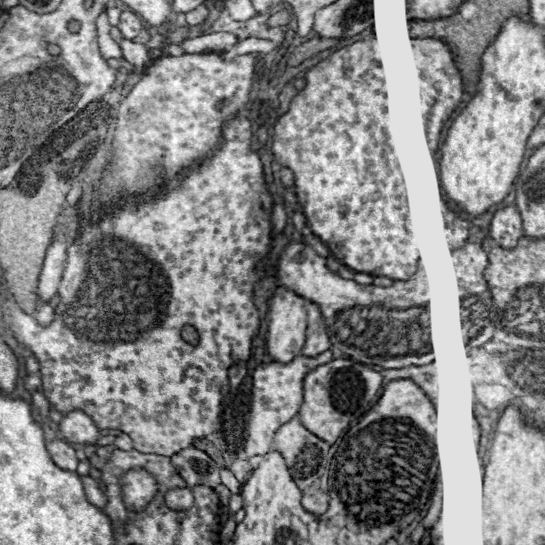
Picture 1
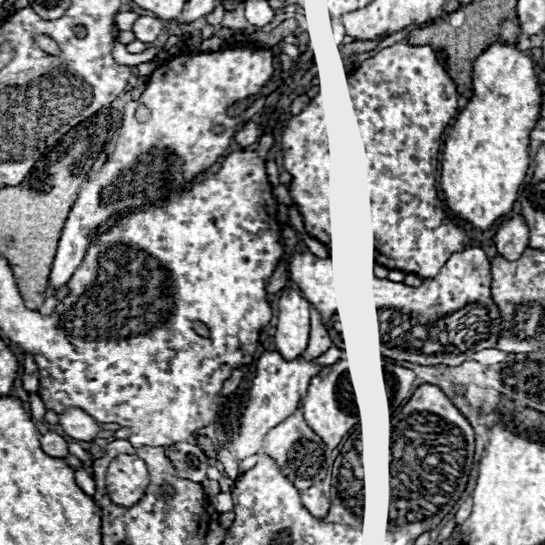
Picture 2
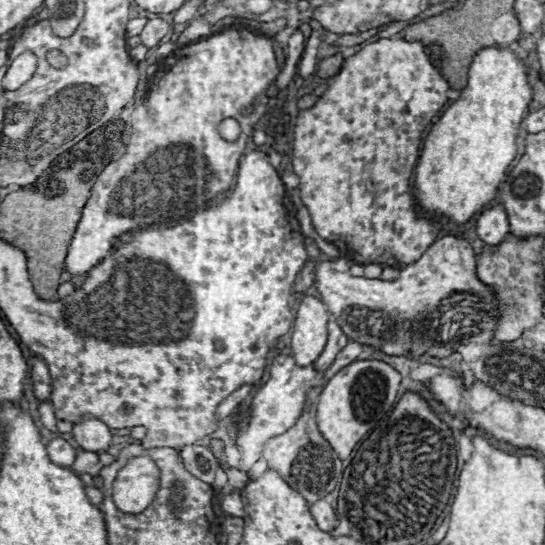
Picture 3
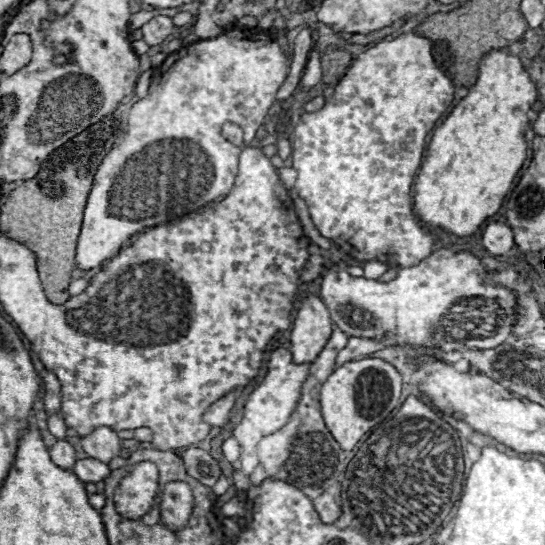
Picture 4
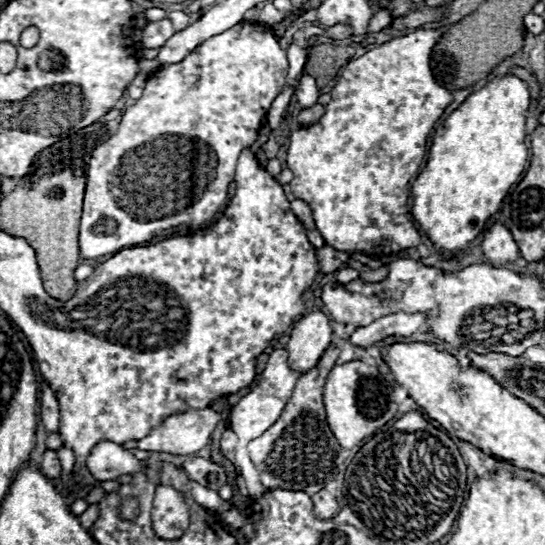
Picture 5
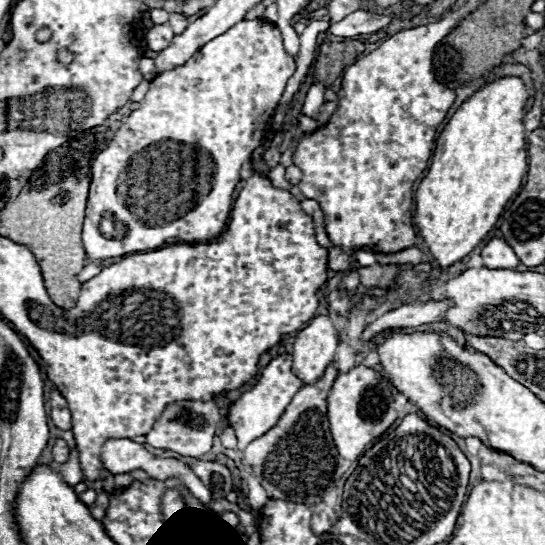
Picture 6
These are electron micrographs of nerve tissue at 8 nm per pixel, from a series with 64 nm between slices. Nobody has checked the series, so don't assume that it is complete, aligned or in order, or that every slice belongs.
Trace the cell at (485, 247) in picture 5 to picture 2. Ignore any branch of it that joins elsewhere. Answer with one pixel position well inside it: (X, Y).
(512, 238)

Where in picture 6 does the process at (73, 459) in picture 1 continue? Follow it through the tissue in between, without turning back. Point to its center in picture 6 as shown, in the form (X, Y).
(61, 452)

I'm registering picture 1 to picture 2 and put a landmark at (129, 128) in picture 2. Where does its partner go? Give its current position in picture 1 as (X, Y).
(120, 129)

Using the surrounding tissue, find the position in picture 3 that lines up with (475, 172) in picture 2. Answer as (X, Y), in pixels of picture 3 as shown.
(458, 160)

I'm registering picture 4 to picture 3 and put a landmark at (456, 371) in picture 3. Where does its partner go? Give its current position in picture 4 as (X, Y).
(460, 372)

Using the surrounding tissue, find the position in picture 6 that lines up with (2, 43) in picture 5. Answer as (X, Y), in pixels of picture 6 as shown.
(16, 38)

